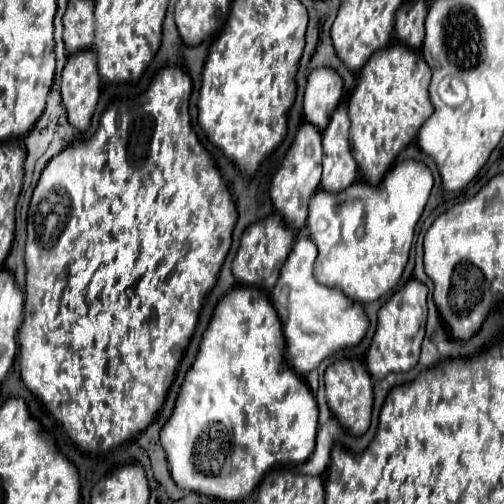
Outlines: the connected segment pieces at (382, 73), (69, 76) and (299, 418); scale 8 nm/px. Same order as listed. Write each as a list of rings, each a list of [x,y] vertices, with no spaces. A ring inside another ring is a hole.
[[[391,45],[373,53],[373,57],[361,69],[357,87],[349,97],[349,119],[351,119],[351,153],[357,161],[363,181],[379,185],[393,167],[397,155],[417,137],[421,125],[433,113],[429,97],[431,69],[421,61],[421,55],[409,51],[405,45]]]
[[[79,51],[69,55],[61,73],[61,101],[67,111],[69,123],[87,131],[101,91],[101,79],[97,73],[97,61],[93,51]]]
[[[249,285],[231,289],[217,305],[203,333],[199,353],[183,381],[175,411],[161,431],[173,481],[179,489],[215,497],[227,503],[245,499],[275,463],[305,463],[315,449],[317,401],[305,381],[285,365],[283,333],[269,295]]]

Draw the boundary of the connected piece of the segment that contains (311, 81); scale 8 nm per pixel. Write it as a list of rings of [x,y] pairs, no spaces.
[[[329,67],[315,69],[309,75],[305,89],[305,103],[303,103],[305,121],[317,125],[317,129],[323,131],[329,123],[331,113],[337,109],[341,95],[343,95],[341,77]]]

